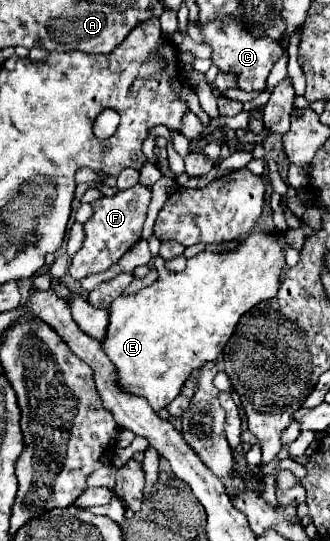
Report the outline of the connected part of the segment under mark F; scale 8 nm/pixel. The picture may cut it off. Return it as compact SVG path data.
M137 183L125 191L119 191L113 197L101 197L93 203L95 215L85 223L85 241L83 247L73 255L69 265L69 275L73 279L83 279L91 273L101 273L109 269L113 263L117 263L139 239L141 239L141 227L147 215L147 207L151 201L151 191Z

